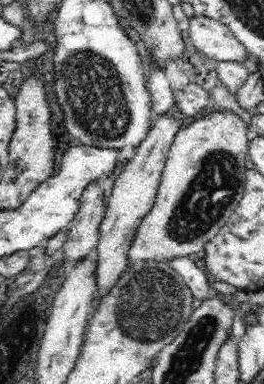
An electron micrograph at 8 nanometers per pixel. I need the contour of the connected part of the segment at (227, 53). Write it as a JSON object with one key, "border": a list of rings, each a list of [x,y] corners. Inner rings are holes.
{"border":[[[203,16],[189,19],[189,39],[212,61],[239,61],[243,63],[247,51],[227,25]]]}

